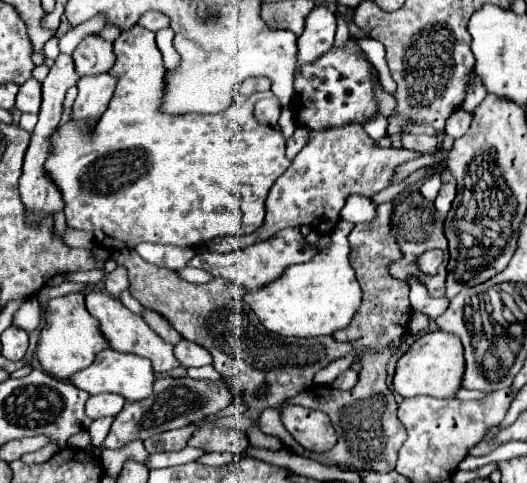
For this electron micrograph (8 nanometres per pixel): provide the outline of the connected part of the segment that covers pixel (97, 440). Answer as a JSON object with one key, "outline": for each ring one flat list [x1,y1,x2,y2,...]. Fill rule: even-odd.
{"outline":[[102,417,102,419,98,419,98,421,92,421,92,425,88,427,88,431,90,431,90,437,92,437,92,445,94,445,94,447,100,447,100,445,102,445,104,437,106,437,108,431,110,431,112,421,114,421,112,417]]}

